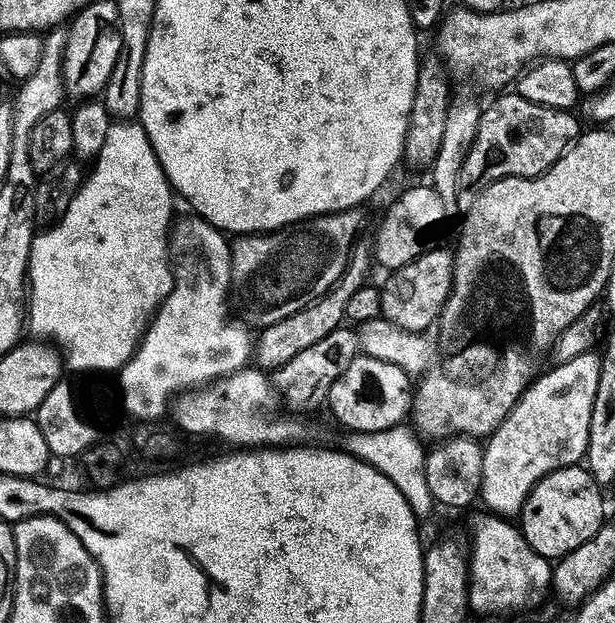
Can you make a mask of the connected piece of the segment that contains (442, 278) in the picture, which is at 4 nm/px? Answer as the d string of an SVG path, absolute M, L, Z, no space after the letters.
M441 247L417 258L409 266L392 274L387 285L382 288L382 316L403 330L413 333L425 333L432 324L440 320L454 283L454 254Z

